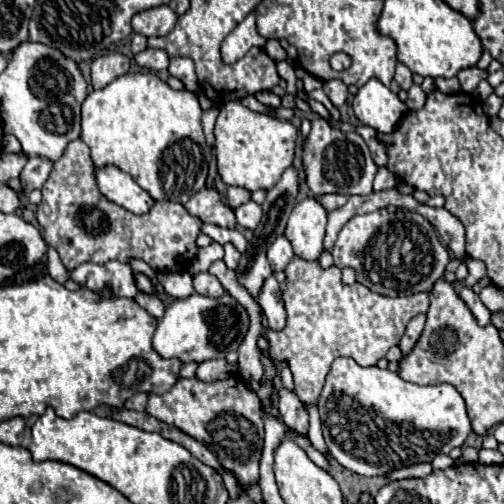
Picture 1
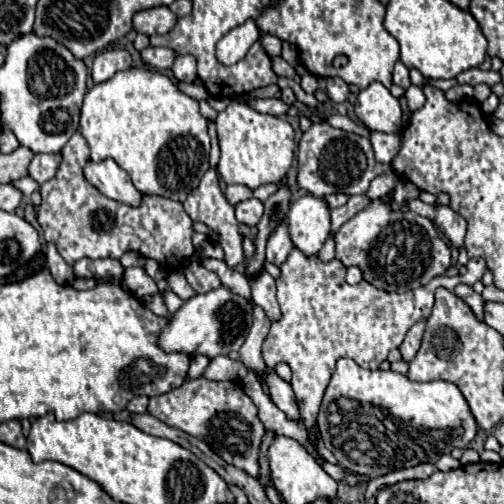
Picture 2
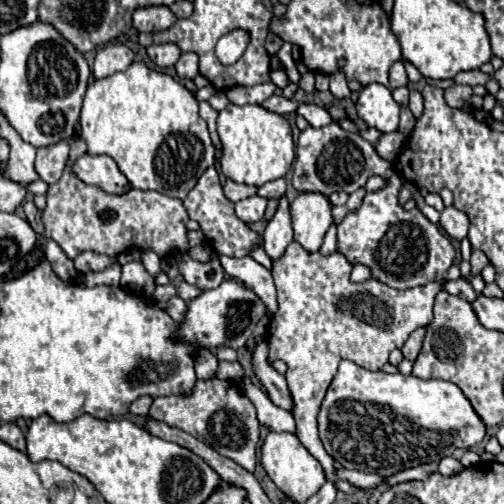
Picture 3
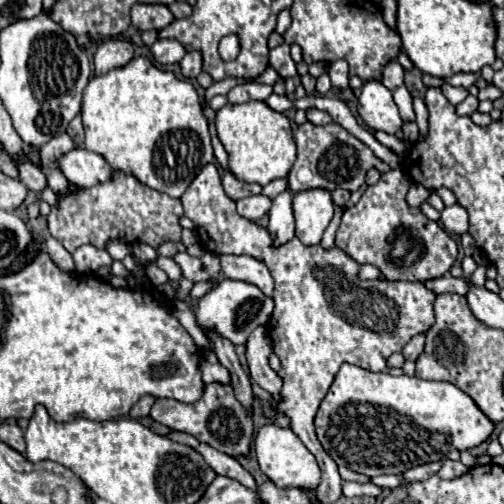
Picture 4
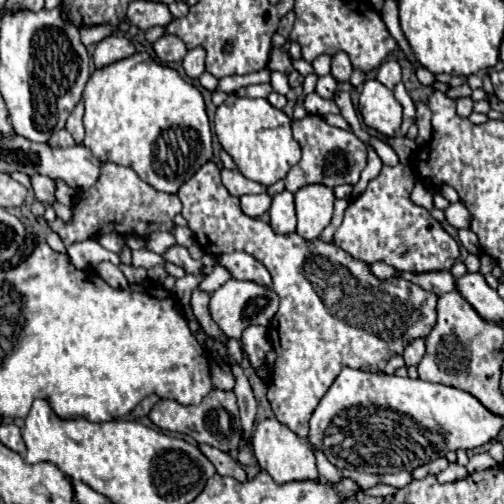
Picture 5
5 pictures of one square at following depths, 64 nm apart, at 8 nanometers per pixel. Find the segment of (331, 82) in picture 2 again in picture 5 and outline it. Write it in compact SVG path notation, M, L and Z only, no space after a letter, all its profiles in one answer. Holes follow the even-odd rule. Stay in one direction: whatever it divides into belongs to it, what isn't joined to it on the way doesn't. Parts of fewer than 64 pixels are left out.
M336 52L332 56L332 76L338 80L338 82L344 82L348 80L352 74L352 62L348 58L346 52Z

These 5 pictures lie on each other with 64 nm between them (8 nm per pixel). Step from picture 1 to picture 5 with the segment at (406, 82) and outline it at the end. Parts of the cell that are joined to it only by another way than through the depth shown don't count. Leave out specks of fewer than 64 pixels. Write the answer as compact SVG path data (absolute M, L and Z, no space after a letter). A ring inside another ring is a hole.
M390 58L390 60L382 62L376 70L376 80L380 80L390 90L396 86L396 82L400 82L400 76L402 76L400 74L400 64L398 64L396 58Z

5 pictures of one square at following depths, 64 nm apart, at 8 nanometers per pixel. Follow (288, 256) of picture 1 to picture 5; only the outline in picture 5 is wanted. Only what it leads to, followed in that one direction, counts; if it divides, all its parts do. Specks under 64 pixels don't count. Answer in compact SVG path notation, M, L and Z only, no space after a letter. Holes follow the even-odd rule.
M284 190L274 196L270 206L270 226L280 234L288 234L296 230L296 208L294 208L292 192Z

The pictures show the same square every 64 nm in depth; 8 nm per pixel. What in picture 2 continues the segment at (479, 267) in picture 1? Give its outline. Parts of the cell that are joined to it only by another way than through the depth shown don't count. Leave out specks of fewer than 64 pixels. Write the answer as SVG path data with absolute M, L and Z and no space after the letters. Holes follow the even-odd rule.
M292 248L290 256L286 262L280 264L280 276L276 278L276 288L278 288L278 302L282 310L282 318L278 322L272 322L272 328L264 340L262 346L262 356L268 368L274 368L278 362L286 362L292 368L292 378L290 386L296 394L298 408L300 408L300 426L308 432L310 444L316 448L316 416L320 410L320 402L324 396L324 390L334 374L336 360L342 356L352 358L356 364L368 370L378 370L380 364L386 360L388 352L392 348L398 348L406 336L406 332L420 320L428 320L430 308L434 306L434 292L436 288L448 288L452 290L456 284L464 283L473 286L481 280L487 266L483 258L472 258L466 264L467 272L465 275L457 275L456 278L444 278L438 276L436 280L430 280L426 286L416 288L412 292L386 292L370 282L360 282L356 286L350 286L346 282L346 266L334 258L330 262L322 262L318 256L308 258L304 256L298 248Z

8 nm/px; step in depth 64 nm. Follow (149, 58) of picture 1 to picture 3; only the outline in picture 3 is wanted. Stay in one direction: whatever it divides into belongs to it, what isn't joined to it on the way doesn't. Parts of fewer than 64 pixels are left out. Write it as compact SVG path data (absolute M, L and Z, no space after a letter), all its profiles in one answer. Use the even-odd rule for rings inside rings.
M168 42L168 44L152 44L152 46L146 48L146 52L148 52L150 60L154 64L162 66L162 68L164 66L174 66L178 62L178 58L182 56L182 50L172 42Z

